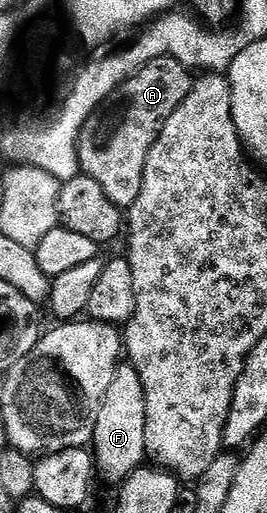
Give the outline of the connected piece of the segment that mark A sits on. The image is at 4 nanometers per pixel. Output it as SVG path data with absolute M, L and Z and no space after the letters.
M156 58L126 80L115 100L105 100L84 122L77 146L81 175L95 180L118 208L128 210L136 202L140 182L144 180L148 150L152 150L172 110L176 110L188 94L191 83L191 69L176 62L176 58Z

